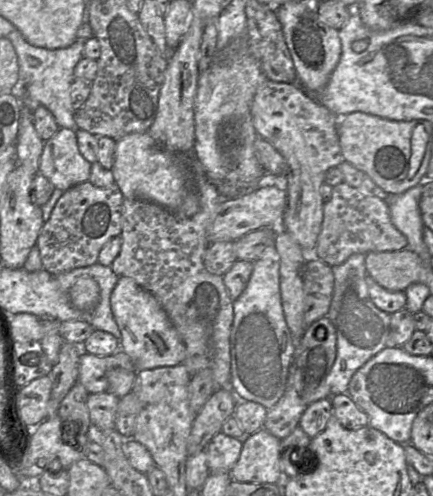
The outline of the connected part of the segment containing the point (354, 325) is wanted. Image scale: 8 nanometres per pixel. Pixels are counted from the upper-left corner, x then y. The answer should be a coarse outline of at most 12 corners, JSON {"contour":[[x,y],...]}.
{"contour":[[366,254],[332,267],[331,395],[388,346],[391,314],[370,299]]}

